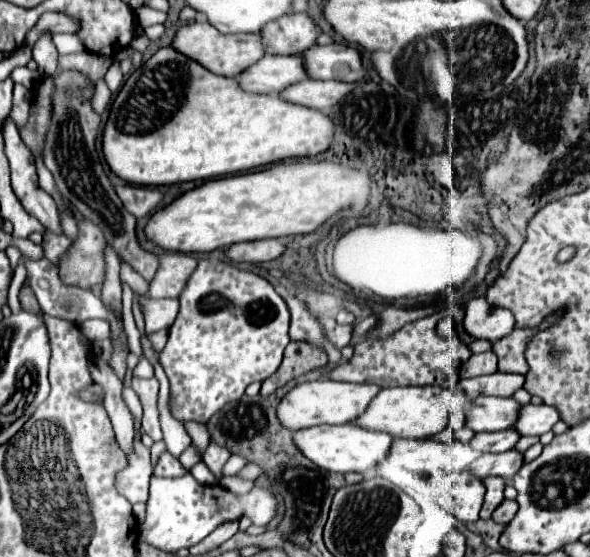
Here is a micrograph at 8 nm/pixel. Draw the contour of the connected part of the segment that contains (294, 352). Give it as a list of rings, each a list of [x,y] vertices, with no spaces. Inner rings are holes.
[[[289,343],[283,355],[283,361],[279,369],[263,381],[261,385],[261,395],[269,397],[275,389],[283,387],[287,381],[315,369],[315,367],[325,367],[327,365],[327,353],[321,347],[315,347],[313,343]]]

